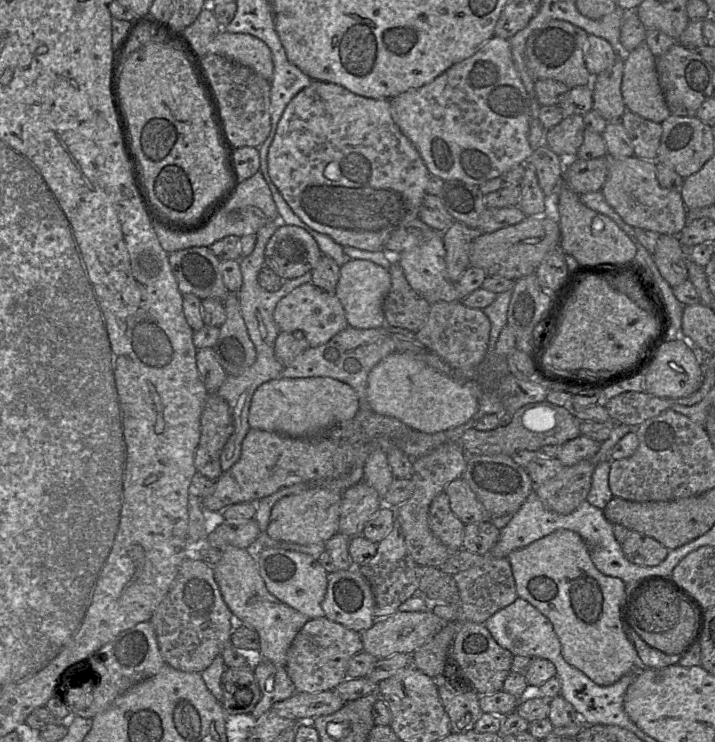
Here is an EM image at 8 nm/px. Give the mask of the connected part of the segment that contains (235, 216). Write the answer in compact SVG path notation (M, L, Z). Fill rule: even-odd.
M259 170L250 178L240 181L229 201L203 226L192 230L178 230L157 218L153 219L153 225L162 248L171 253L190 247L210 247L229 235L243 237L256 234L261 227L274 220L279 220L277 208L270 188Z

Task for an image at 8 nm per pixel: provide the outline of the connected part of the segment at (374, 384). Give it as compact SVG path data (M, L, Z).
M412 352L393 353L381 360L369 373L367 398L374 412L394 417L414 430L433 434L460 426L477 412L479 385L472 377L444 375L417 359Z

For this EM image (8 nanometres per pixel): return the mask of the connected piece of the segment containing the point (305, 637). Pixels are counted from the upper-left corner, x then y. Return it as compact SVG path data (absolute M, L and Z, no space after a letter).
M328 618L310 619L295 636L286 656L285 668L296 692L334 690L347 677L350 660L363 651L361 633Z

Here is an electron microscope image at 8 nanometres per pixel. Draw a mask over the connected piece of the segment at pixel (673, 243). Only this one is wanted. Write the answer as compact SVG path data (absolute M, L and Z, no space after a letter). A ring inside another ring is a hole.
M661 235L652 254L662 277L673 288L688 279L686 249L675 235Z

